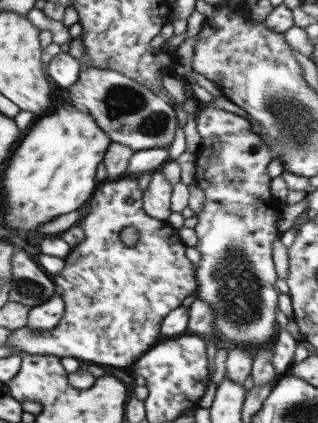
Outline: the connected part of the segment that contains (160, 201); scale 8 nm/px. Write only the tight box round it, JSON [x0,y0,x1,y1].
[143,171,173,224]

